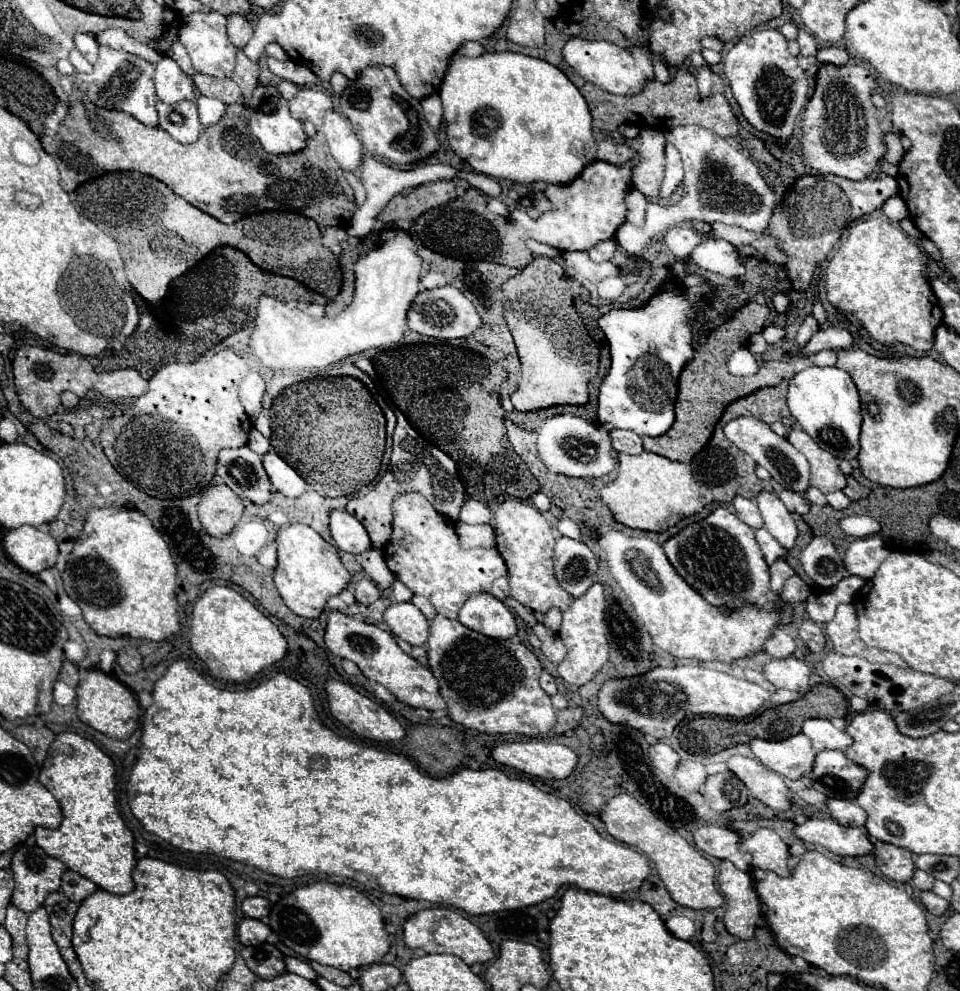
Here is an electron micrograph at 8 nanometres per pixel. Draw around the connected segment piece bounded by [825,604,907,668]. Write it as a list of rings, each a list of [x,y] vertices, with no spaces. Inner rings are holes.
[[[841,604],[837,608],[835,618],[825,626],[827,636],[833,642],[835,652],[845,654],[845,656],[863,656],[871,662],[885,662],[885,664],[895,664],[899,668],[907,668],[907,662],[899,658],[893,652],[881,652],[877,648],[867,648],[863,640],[857,634],[857,616],[855,608],[851,604]]]

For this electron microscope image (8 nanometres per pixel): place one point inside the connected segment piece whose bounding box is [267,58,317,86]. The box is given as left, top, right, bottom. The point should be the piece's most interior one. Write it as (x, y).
(287, 70)

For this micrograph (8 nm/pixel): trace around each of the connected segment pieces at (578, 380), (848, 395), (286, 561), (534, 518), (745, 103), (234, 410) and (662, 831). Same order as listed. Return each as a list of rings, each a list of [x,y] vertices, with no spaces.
[[[537,256],[533,258],[519,274],[509,278],[501,284],[503,292],[503,308],[505,308],[505,322],[513,334],[519,358],[523,380],[519,388],[511,394],[511,402],[519,412],[533,412],[557,404],[585,404],[587,402],[587,384],[597,374],[599,368],[599,348],[595,340],[587,334],[579,314],[575,312],[575,296],[589,294],[589,290],[579,284],[575,278],[567,278],[561,264],[553,258]]]
[[[809,366],[789,380],[787,406],[801,428],[835,458],[853,460],[859,454],[861,402],[853,378],[835,366]]]
[[[291,524],[277,534],[277,568],[273,572],[275,586],[285,606],[301,618],[317,618],[327,600],[349,582],[349,572],[341,564],[335,546],[325,542],[313,528],[305,524]]]
[[[507,498],[495,510],[493,528],[497,536],[497,550],[505,558],[509,570],[511,596],[533,612],[547,612],[551,606],[567,610],[573,604],[573,596],[557,584],[553,574],[553,546],[557,542],[553,524],[537,508],[517,498]]]
[[[763,28],[743,36],[729,48],[723,58],[723,72],[731,84],[733,96],[741,108],[743,118],[761,132],[775,138],[779,148],[785,148],[799,110],[807,102],[809,84],[805,72],[799,68],[797,58],[789,54],[787,40],[775,28]]]
[[[221,350],[213,356],[201,356],[199,360],[195,362],[189,362],[189,364],[167,364],[163,366],[159,372],[155,372],[155,376],[149,380],[149,392],[145,396],[139,396],[131,408],[131,414],[123,414],[123,416],[113,416],[109,420],[103,422],[101,426],[101,446],[105,450],[105,456],[109,458],[109,462],[113,464],[113,468],[125,478],[129,480],[131,484],[135,484],[135,488],[143,490],[145,494],[149,496],[155,496],[155,498],[169,498],[169,500],[175,500],[175,498],[185,498],[185,496],[193,496],[205,488],[211,486],[211,480],[215,476],[215,464],[217,464],[217,454],[221,448],[239,448],[239,446],[245,446],[247,444],[247,434],[251,430],[251,420],[247,418],[241,402],[239,402],[239,396],[237,396],[237,390],[239,390],[239,384],[243,380],[241,372],[247,370],[245,362],[231,350]]]
[[[619,794],[607,802],[601,820],[609,836],[633,846],[637,852],[647,854],[655,862],[659,878],[665,882],[667,892],[677,904],[693,910],[713,910],[723,904],[723,896],[719,894],[715,884],[713,864],[671,826],[667,826],[667,820],[659,818],[647,804],[629,794]]]

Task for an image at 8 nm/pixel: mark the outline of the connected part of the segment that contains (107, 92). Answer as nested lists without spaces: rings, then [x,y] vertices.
[[[99,46],[99,58],[93,64],[93,72],[89,74],[77,74],[75,86],[97,106],[107,110],[121,110],[143,122],[145,126],[157,126],[157,96],[153,86],[153,74],[155,66],[139,56],[119,52],[113,48]]]

